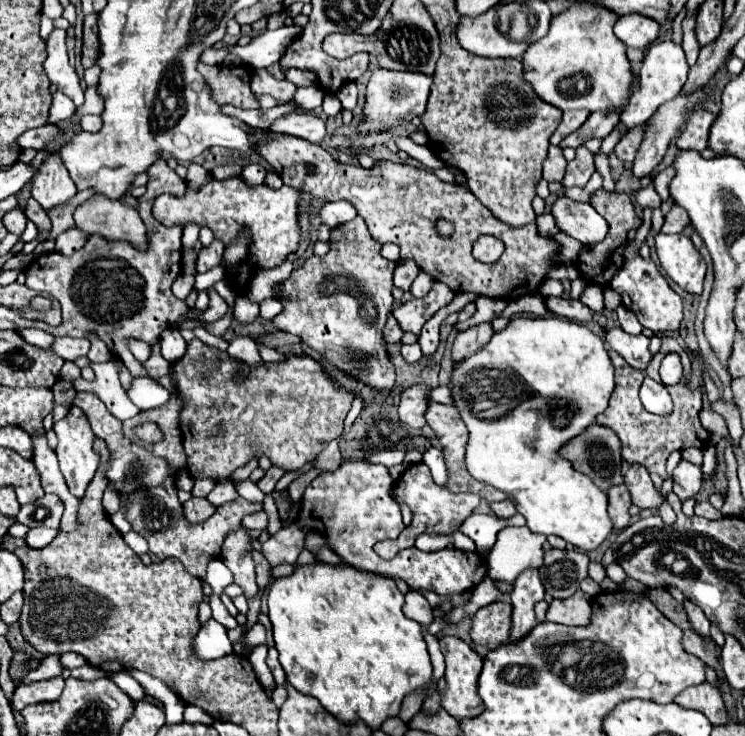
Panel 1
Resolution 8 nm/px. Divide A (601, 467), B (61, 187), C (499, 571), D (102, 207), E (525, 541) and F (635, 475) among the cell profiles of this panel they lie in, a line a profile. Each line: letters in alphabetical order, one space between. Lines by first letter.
A
B
C E
D
F

